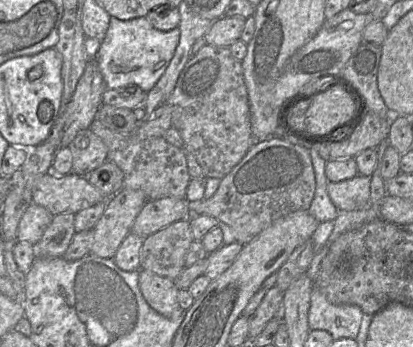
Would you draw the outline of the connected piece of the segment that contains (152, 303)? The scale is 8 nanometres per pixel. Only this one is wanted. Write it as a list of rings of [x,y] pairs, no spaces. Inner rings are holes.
[[[140,269],[139,288],[149,306],[162,316],[169,319],[183,317],[185,310],[178,303],[179,289],[173,280]]]

